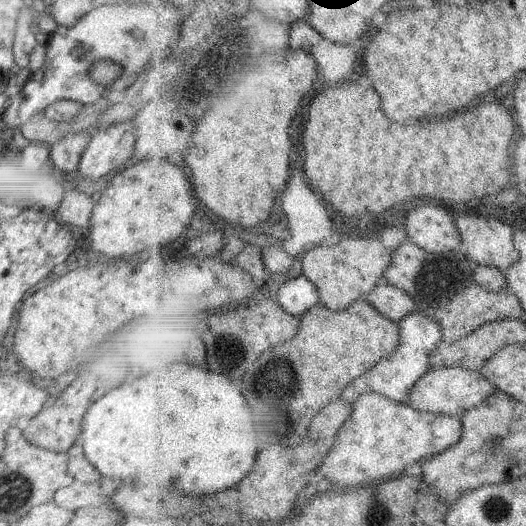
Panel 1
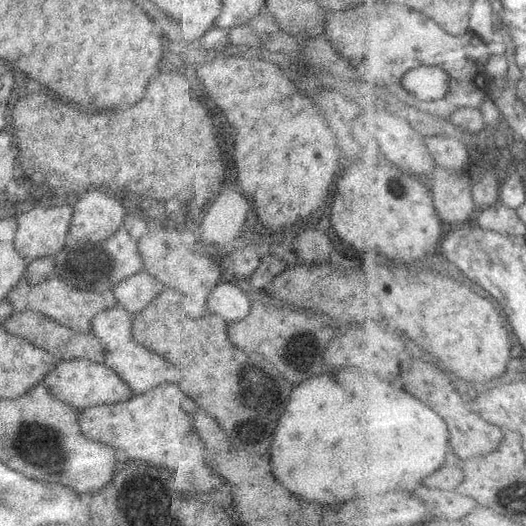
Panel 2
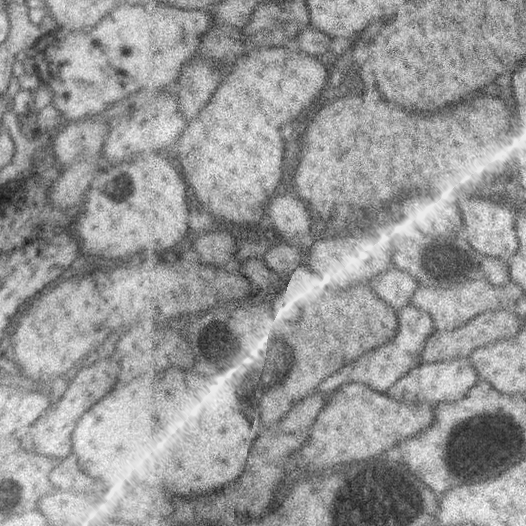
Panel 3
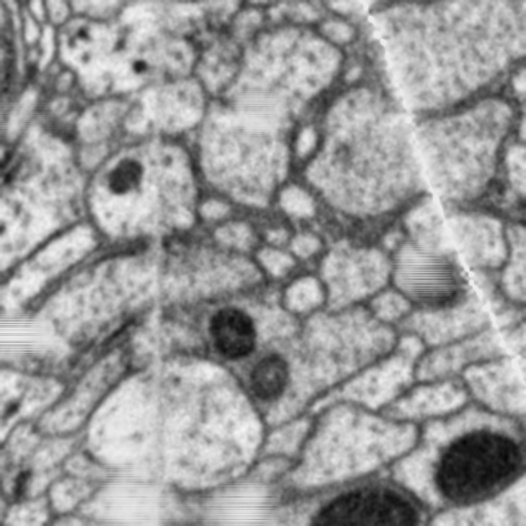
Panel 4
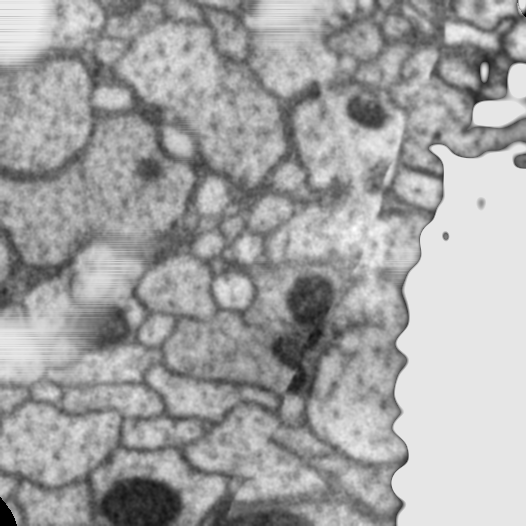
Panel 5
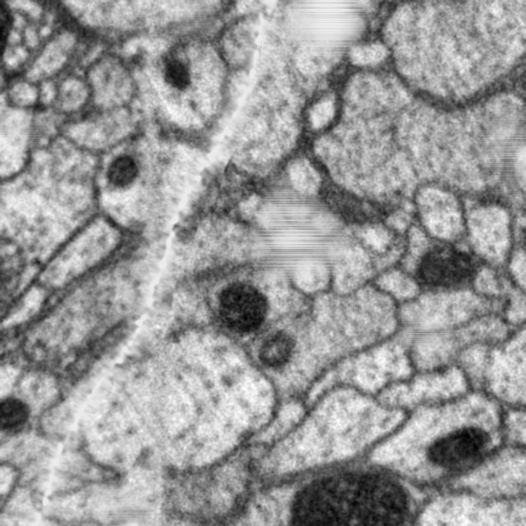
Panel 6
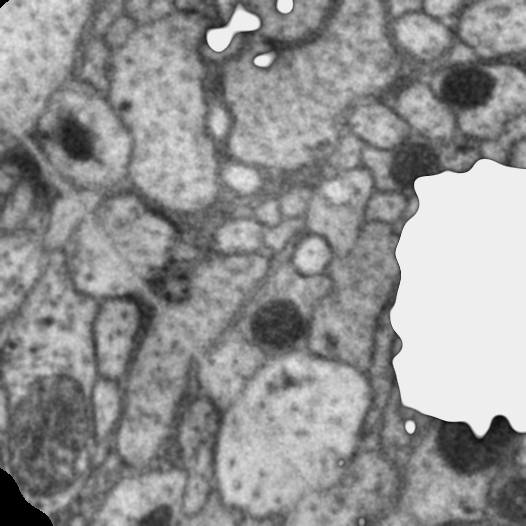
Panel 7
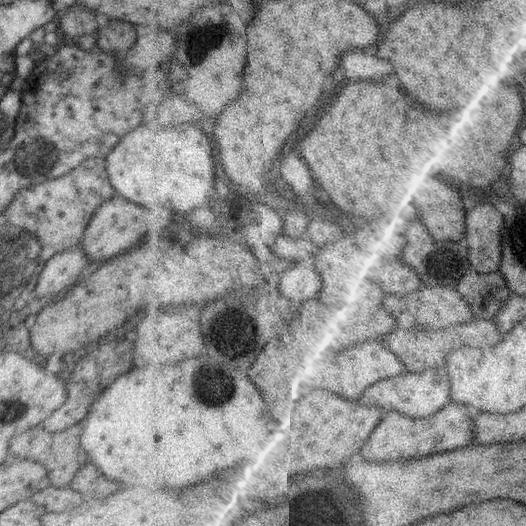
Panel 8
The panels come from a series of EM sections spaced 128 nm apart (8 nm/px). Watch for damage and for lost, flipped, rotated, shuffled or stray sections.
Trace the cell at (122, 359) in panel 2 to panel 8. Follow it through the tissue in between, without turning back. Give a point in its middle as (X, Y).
(350, 374)

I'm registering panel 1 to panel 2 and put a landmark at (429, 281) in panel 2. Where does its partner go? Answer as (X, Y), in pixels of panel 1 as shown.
(96, 271)

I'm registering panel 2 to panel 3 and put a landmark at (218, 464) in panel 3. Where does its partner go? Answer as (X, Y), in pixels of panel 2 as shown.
(309, 468)

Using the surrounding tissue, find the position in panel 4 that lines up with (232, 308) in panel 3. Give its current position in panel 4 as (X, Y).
(241, 299)

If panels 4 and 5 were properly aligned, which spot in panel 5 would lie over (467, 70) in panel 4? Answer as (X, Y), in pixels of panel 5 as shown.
(9, 143)

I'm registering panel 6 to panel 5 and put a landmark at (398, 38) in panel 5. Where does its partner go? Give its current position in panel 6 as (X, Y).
(63, 119)

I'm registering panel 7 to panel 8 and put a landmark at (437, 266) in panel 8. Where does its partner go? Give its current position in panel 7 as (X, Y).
(407, 170)

